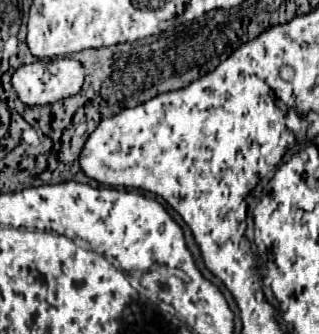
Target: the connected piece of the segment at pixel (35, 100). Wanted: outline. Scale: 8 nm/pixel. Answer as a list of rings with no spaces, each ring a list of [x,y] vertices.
[[[55,58],[55,60],[41,60],[33,62],[29,66],[21,66],[13,74],[13,88],[19,96],[19,100],[27,106],[35,104],[53,104],[57,100],[75,96],[81,92],[85,80],[85,68],[81,62],[73,58]]]

